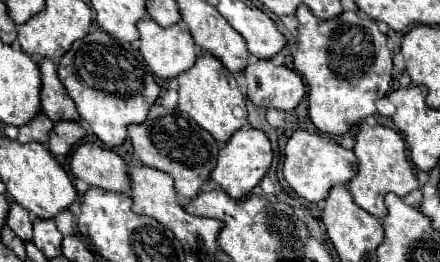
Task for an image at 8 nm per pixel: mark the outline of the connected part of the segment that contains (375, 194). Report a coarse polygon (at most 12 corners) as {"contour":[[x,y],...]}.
{"contour":[[358,125],[358,173],[348,191],[358,207],[386,215],[386,193],[418,189],[394,129]]}

